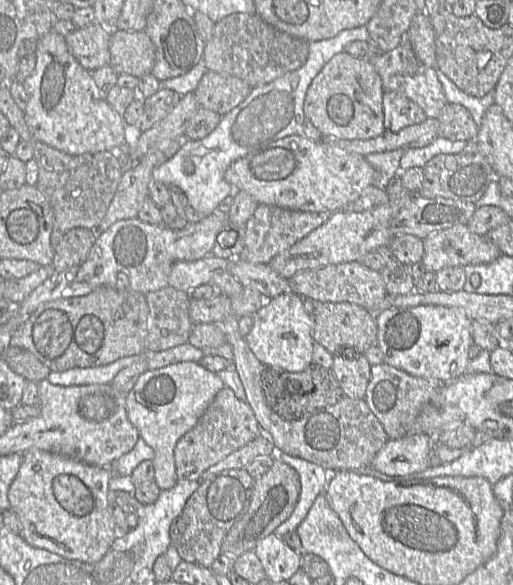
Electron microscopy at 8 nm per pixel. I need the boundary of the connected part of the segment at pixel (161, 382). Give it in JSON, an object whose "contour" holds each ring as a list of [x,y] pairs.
{"contour":[[[185,362],[145,371],[126,395],[128,418],[137,428],[140,438],[154,451],[154,481],[161,490],[171,489],[177,483],[174,461],[177,442],[196,425],[224,387],[218,375],[199,362]]]}

